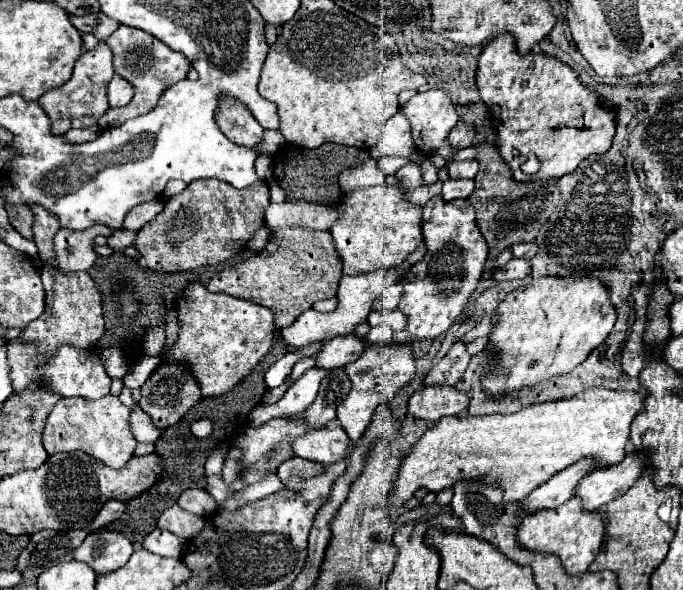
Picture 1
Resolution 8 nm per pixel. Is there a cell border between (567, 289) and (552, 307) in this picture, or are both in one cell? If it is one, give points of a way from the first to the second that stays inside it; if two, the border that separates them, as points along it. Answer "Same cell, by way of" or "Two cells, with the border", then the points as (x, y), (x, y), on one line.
Same cell, by way of (560, 298)

